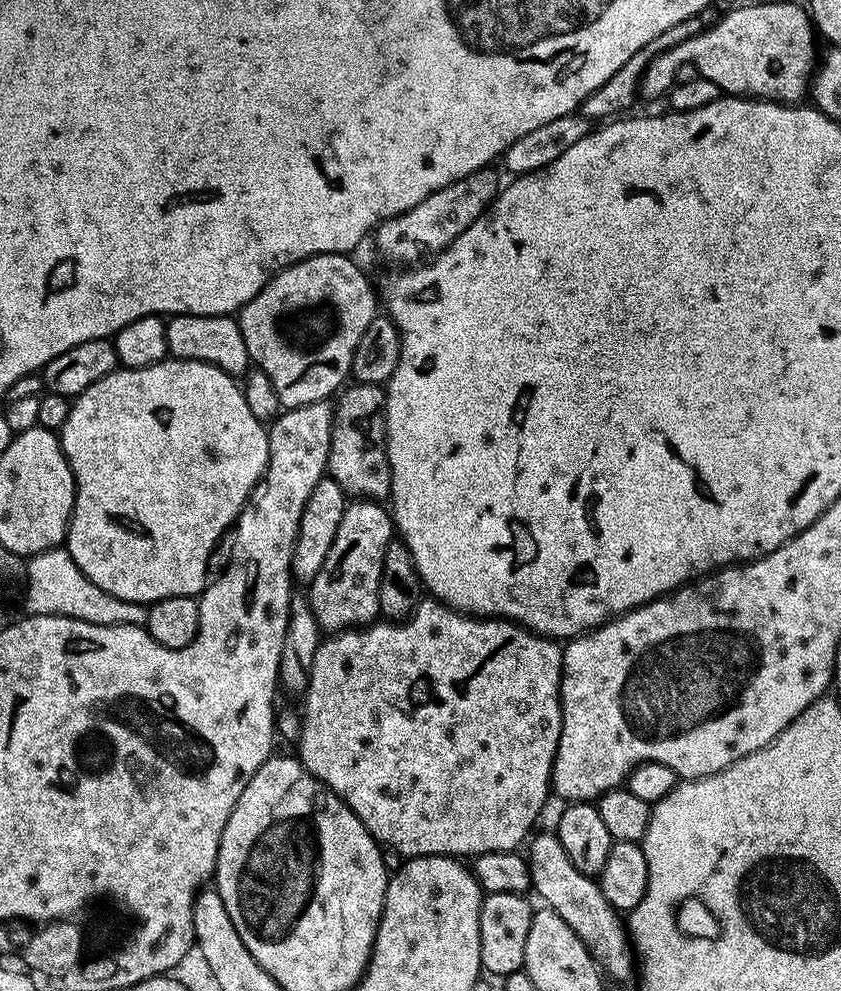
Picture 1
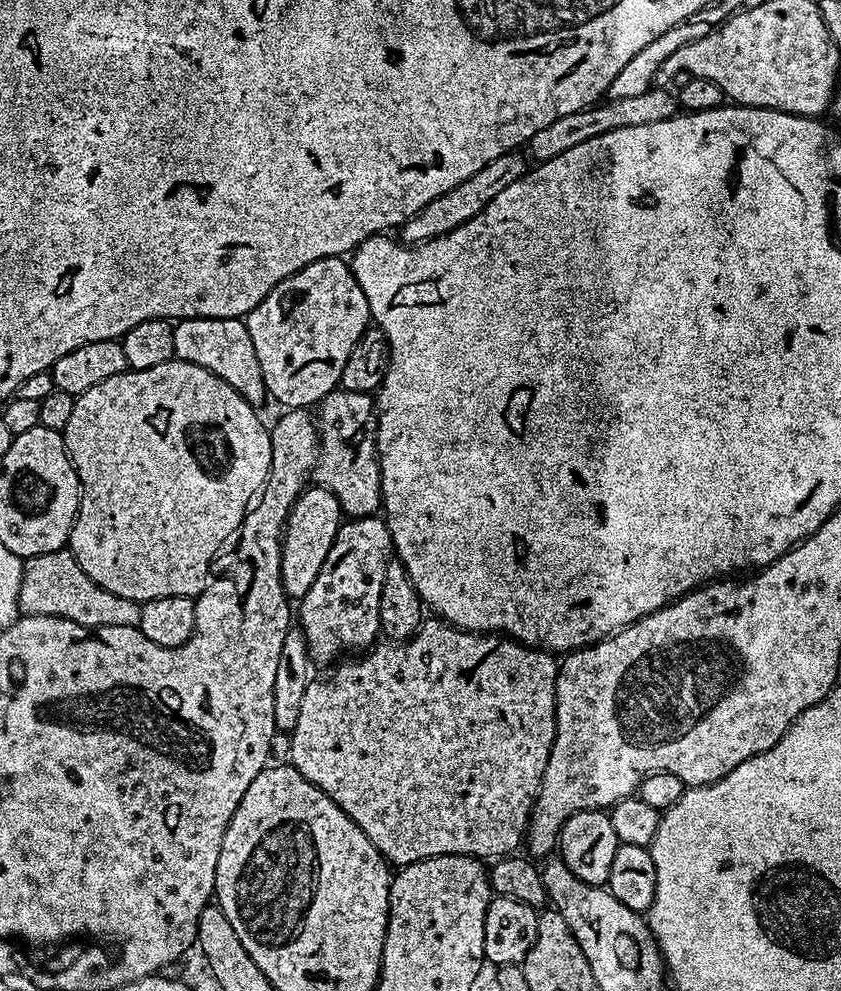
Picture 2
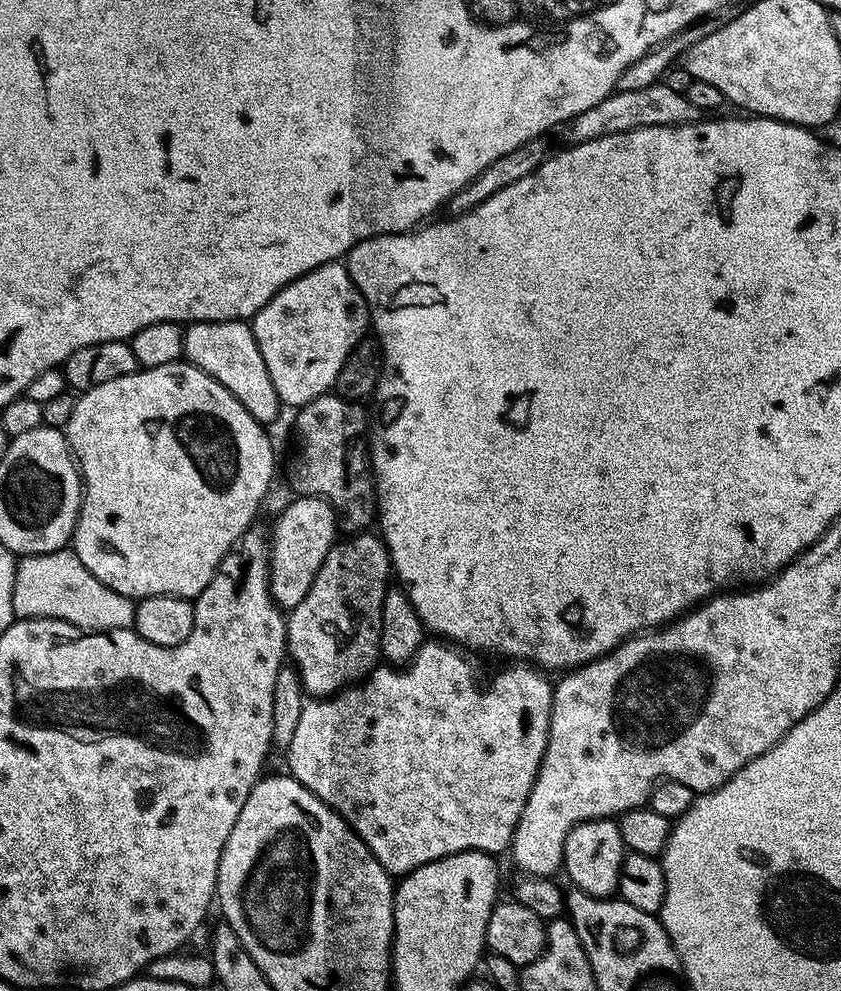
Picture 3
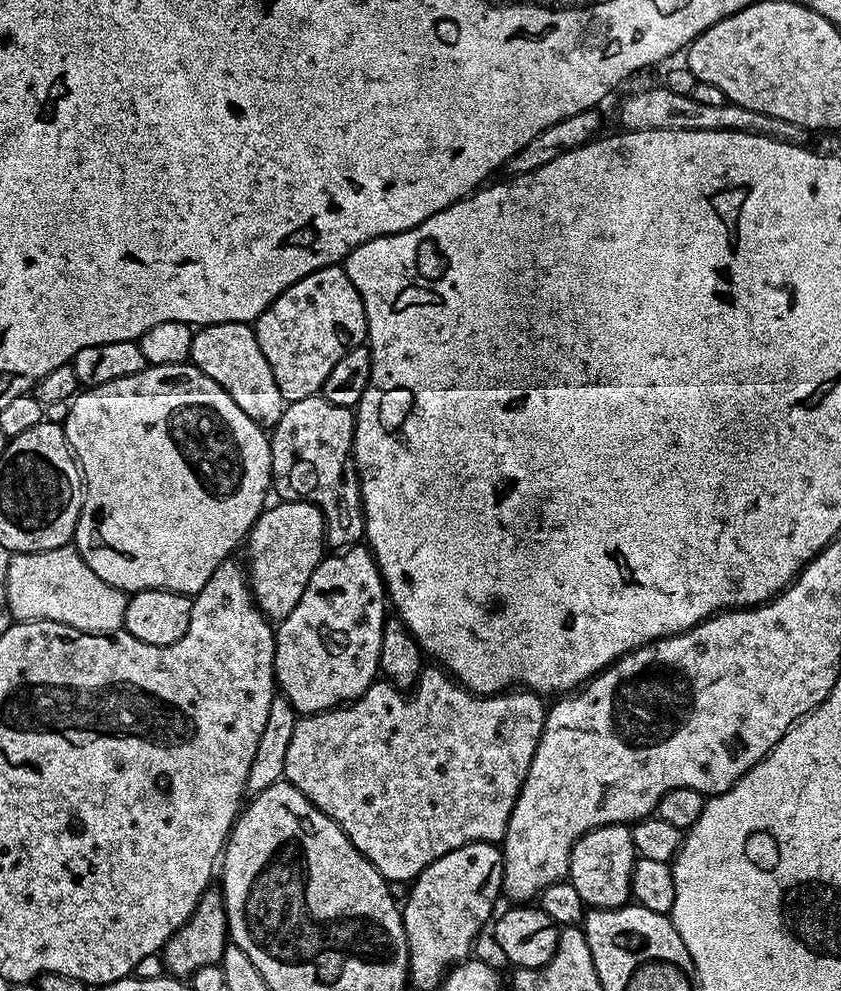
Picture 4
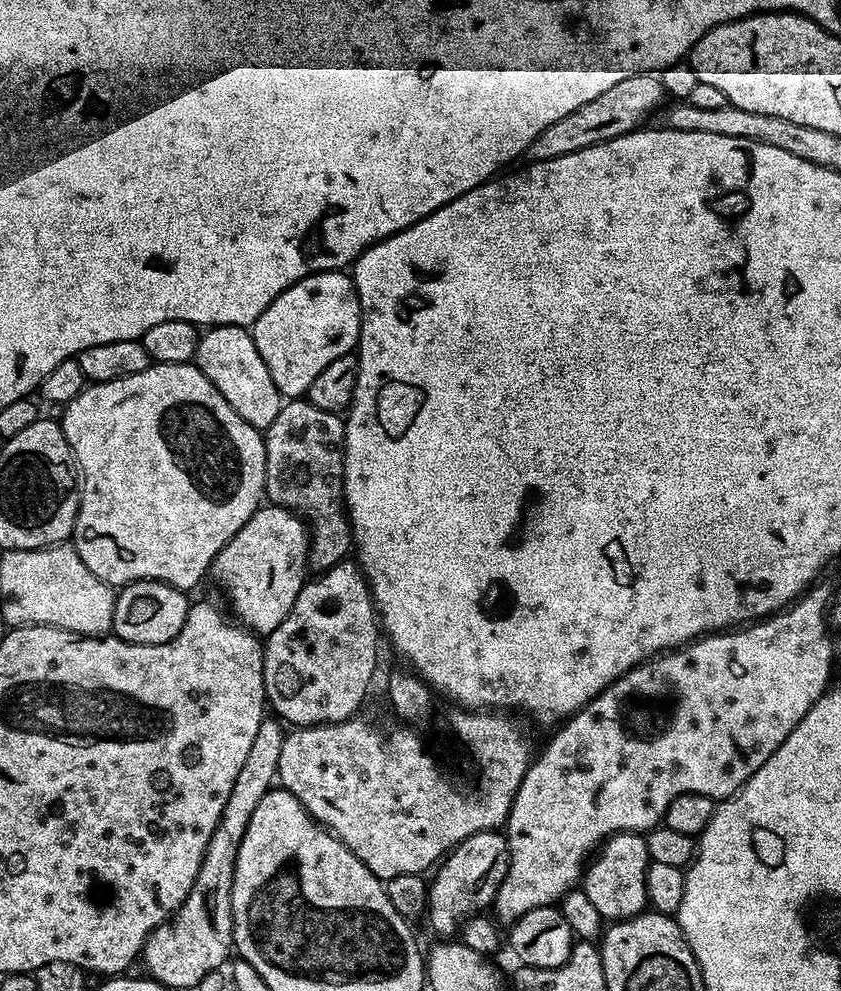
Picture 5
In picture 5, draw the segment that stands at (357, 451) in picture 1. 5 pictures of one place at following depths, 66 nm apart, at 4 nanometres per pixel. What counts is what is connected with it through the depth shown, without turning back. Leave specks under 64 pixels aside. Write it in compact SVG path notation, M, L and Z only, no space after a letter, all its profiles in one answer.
M306 398L281 403L278 418L270 422L264 437L264 496L277 508L289 508L308 526L308 567L319 574L347 561L354 548L352 523L344 507L344 421L343 415L318 410Z

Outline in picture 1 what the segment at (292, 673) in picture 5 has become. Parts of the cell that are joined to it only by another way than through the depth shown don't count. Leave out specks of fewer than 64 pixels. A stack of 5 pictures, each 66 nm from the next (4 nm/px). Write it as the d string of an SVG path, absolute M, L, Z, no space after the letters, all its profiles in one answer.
M356 498L345 507L330 554L326 554L322 570L318 570L306 592L314 618L325 633L367 626L380 616L378 586L382 582L382 558L386 558L386 546L393 538L392 513L383 503Z

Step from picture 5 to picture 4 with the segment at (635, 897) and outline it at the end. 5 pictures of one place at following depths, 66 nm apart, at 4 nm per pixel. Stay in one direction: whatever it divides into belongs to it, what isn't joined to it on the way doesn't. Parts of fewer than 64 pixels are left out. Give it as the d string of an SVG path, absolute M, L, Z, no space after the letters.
M629 825L598 826L574 842L566 879L572 883L574 890L578 890L582 902L589 909L621 908L623 904L629 903L632 895L632 871L637 859Z

